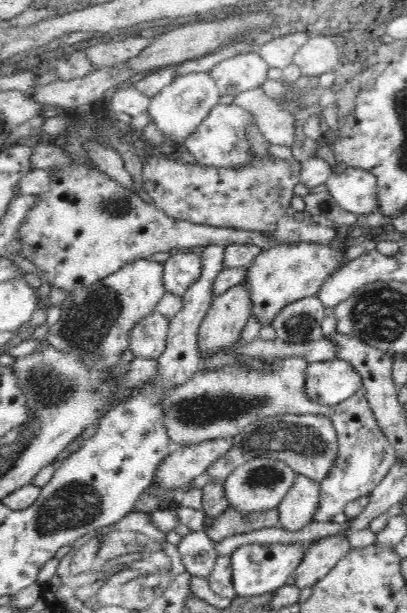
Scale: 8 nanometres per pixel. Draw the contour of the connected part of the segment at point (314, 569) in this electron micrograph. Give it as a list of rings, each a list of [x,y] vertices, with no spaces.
[[[325,536],[309,546],[296,567],[294,586],[303,593],[308,586],[316,585],[333,570],[340,559],[351,549],[348,537]]]

